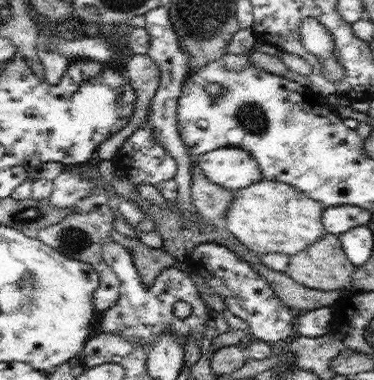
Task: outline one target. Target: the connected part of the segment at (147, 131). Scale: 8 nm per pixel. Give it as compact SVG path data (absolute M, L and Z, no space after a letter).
M148 115L141 127L119 148L111 162L116 170L123 170L129 176L135 192L139 192L141 184L156 186L162 181L174 179L178 170L177 162L157 143Z

